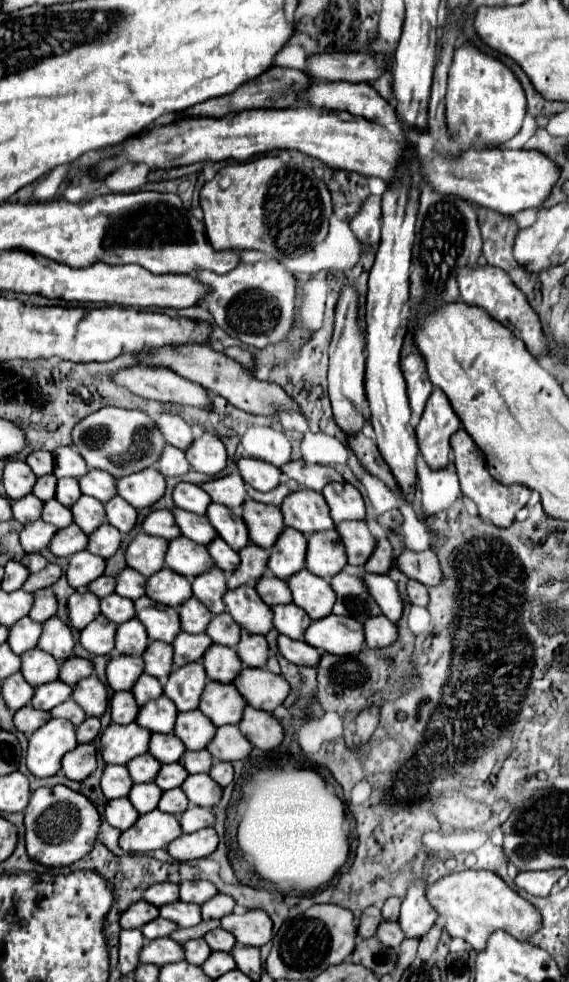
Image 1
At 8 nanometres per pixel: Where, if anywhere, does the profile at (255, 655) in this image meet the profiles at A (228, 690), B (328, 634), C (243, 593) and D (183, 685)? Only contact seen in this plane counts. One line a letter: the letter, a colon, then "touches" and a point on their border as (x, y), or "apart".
A: apart
B: apart
C: touches (251, 632)
D: apart

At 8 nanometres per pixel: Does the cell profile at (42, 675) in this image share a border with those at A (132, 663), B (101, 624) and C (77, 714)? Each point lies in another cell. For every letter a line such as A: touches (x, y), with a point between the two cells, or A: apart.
A: apart
B: apart
C: apart

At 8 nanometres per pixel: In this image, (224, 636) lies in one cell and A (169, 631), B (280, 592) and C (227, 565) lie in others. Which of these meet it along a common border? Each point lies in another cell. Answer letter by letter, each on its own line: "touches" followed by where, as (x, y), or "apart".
A: apart
B: apart
C: apart

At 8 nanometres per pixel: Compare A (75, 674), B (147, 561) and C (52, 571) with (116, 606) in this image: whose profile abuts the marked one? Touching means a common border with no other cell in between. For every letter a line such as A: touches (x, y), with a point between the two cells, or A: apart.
A: apart
B: apart
C: apart

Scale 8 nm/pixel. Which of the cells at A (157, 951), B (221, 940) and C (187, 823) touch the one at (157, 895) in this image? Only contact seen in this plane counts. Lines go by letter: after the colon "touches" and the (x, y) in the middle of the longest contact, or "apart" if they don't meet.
A: apart
B: apart
C: apart

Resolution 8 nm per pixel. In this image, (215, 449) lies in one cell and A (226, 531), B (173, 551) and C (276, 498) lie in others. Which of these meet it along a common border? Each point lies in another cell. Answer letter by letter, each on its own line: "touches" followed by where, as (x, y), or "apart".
A: apart
B: apart
C: apart

